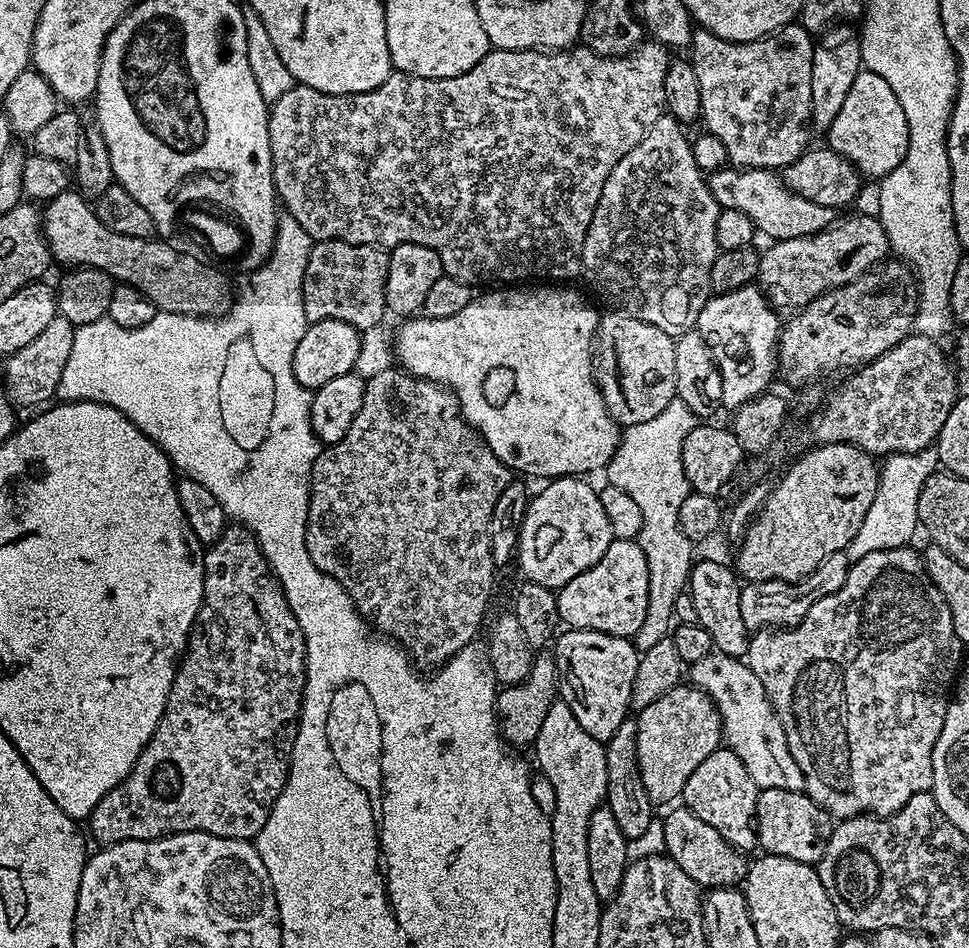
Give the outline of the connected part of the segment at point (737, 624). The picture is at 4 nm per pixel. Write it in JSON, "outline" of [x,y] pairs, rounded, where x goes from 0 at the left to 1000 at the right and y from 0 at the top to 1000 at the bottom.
{"outline":[[[727,592],[719,594],[713,602],[712,623],[716,631],[716,643],[720,643],[722,661],[735,670],[735,682],[738,687],[761,694],[771,693],[774,678],[774,666],[772,667],[772,658],[768,655],[770,641],[764,636],[765,619],[761,604],[747,593]]]}

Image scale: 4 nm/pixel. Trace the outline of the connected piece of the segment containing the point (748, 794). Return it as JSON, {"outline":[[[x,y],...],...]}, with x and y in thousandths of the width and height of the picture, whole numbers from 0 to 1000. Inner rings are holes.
{"outline":[[[744,787],[737,791],[737,795],[733,795],[733,800],[729,800],[729,804],[724,804],[724,808],[720,808],[720,812],[716,812],[716,816],[712,816],[712,821],[708,821],[704,848],[720,863],[724,863],[724,867],[739,872],[761,895],[773,897],[772,895],[776,893],[779,896],[782,890],[778,872],[781,839],[782,832],[778,821],[774,821],[774,816],[770,816],[770,808],[766,808],[762,795],[757,795],[755,790],[750,787]]]}

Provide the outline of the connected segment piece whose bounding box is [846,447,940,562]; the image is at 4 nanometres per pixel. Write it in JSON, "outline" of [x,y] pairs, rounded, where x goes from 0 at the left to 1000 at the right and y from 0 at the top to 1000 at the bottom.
{"outline":[[[965,472],[953,473],[950,477],[922,479],[911,486],[902,530],[898,530],[898,538],[894,538],[890,555],[885,555],[885,563],[881,563],[874,576],[876,592],[889,591],[894,589],[894,584],[902,584],[906,580],[931,578],[938,573],[937,565],[943,564],[945,557],[947,561],[947,521],[956,504],[967,497],[969,489],[970,481]]]}

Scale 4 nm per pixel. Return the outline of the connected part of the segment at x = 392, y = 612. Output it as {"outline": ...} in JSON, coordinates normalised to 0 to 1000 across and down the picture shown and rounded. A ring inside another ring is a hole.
{"outline":[[[404,386],[398,390],[394,390],[392,395],[376,401],[376,415],[374,416],[374,428],[369,432],[368,439],[361,447],[356,461],[348,468],[340,468],[328,479],[328,483],[322,493],[322,509],[318,513],[318,554],[316,555],[316,580],[320,584],[320,589],[324,593],[324,597],[328,597],[328,601],[335,603],[341,610],[345,610],[355,620],[360,632],[363,633],[363,639],[372,648],[373,651],[385,664],[389,662],[389,668],[395,669],[401,676],[408,677],[423,693],[426,701],[434,700],[438,705],[453,706],[455,703],[466,697],[478,686],[488,678],[487,675],[491,671],[491,666],[495,662],[495,657],[499,654],[499,645],[504,641],[504,632],[508,629],[508,607],[514,603],[514,596],[508,592],[508,543],[510,542],[510,534],[514,534],[514,525],[518,525],[518,517],[522,517],[522,513],[529,509],[530,499],[527,494],[523,494],[514,483],[514,479],[510,479],[510,475],[506,475],[506,470],[495,461],[491,453],[479,444],[475,438],[475,426],[472,425],[470,418],[459,409],[455,409],[451,405],[445,405],[442,401],[434,401],[432,397],[424,397],[422,392],[414,390],[412,387]]]}

